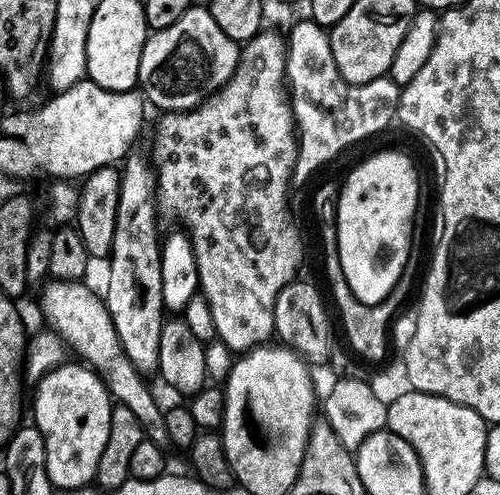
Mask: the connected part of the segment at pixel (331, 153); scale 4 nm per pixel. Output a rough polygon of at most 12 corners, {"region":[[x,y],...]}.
{"region":[[329,32],[287,34],[293,179],[377,135],[397,114],[388,77],[348,83]]}

